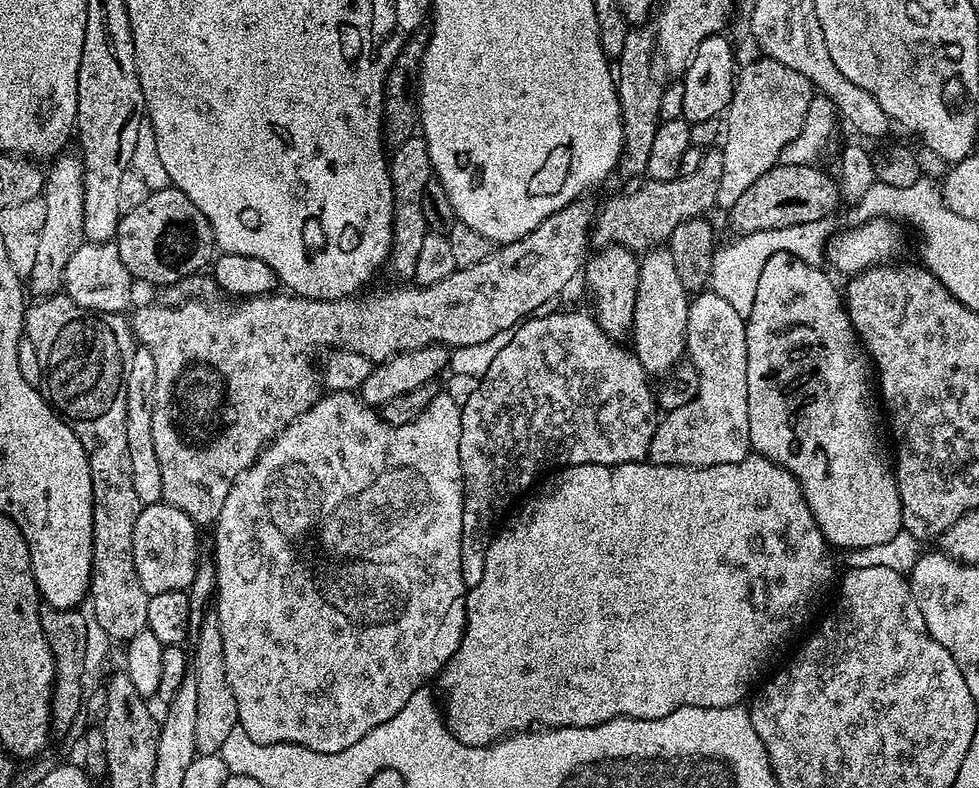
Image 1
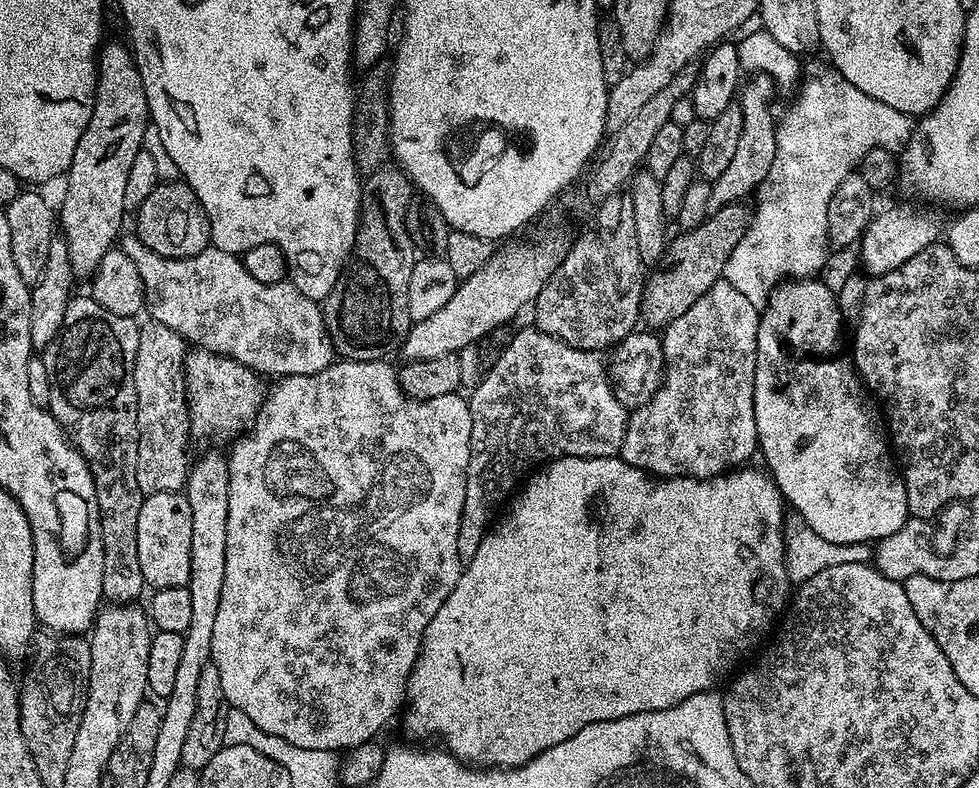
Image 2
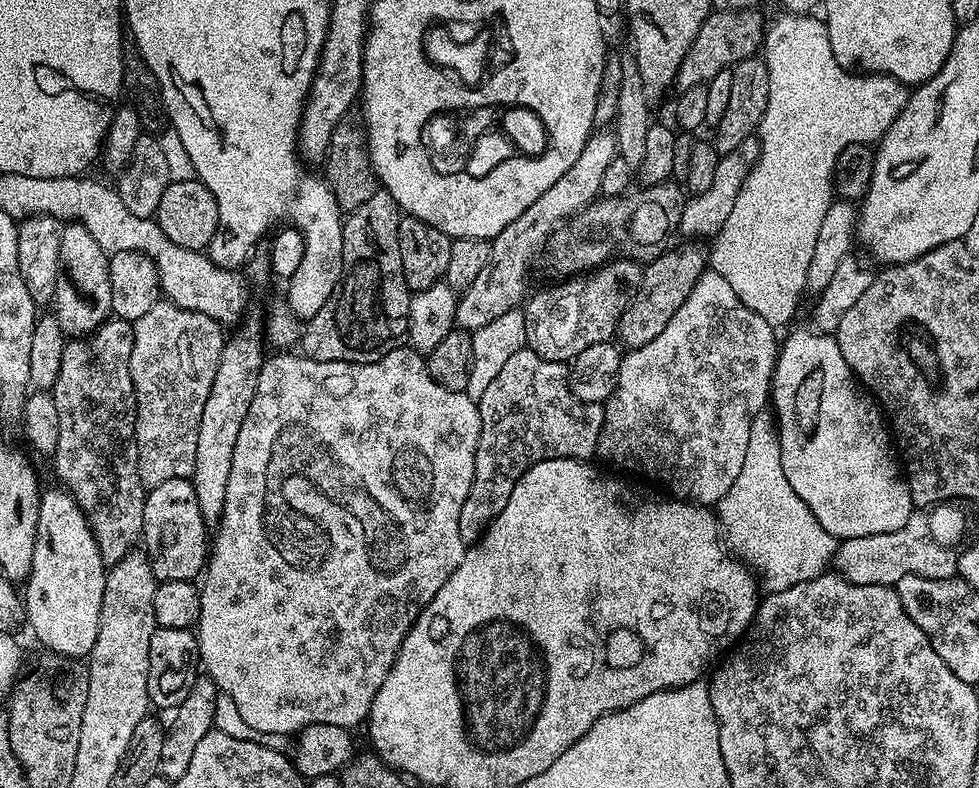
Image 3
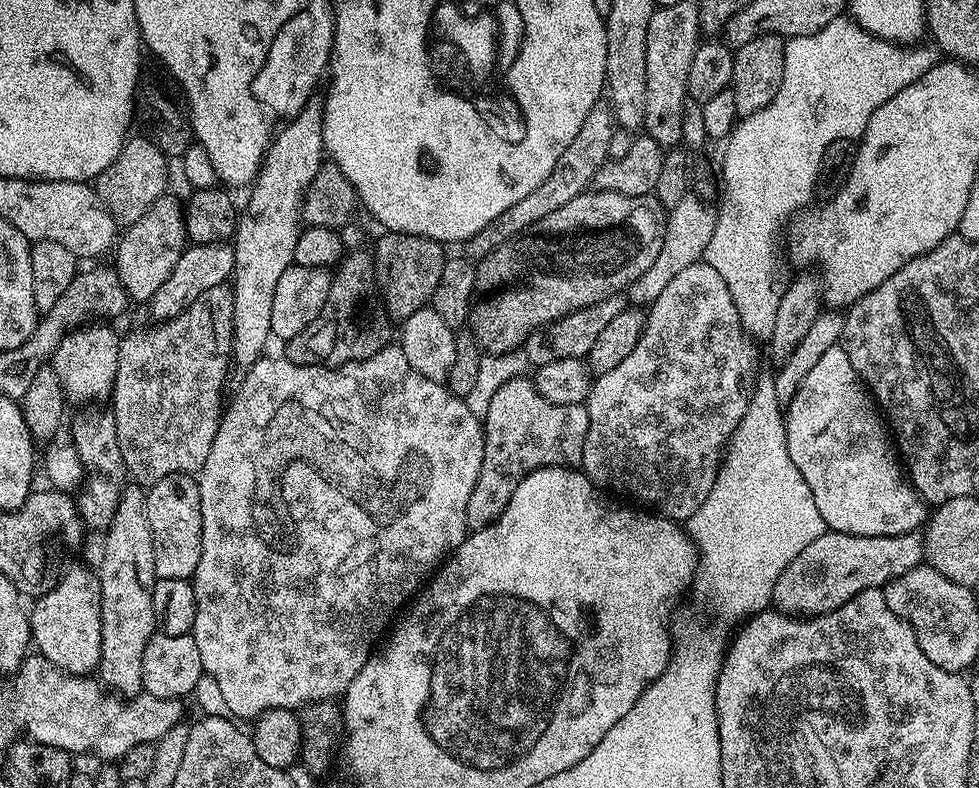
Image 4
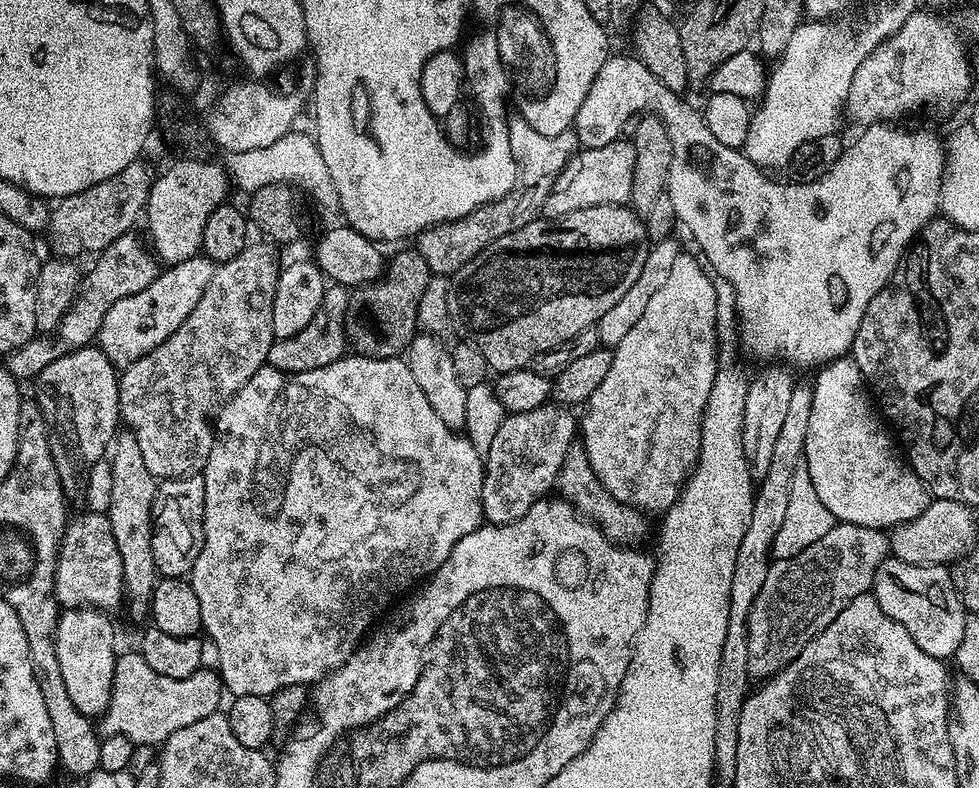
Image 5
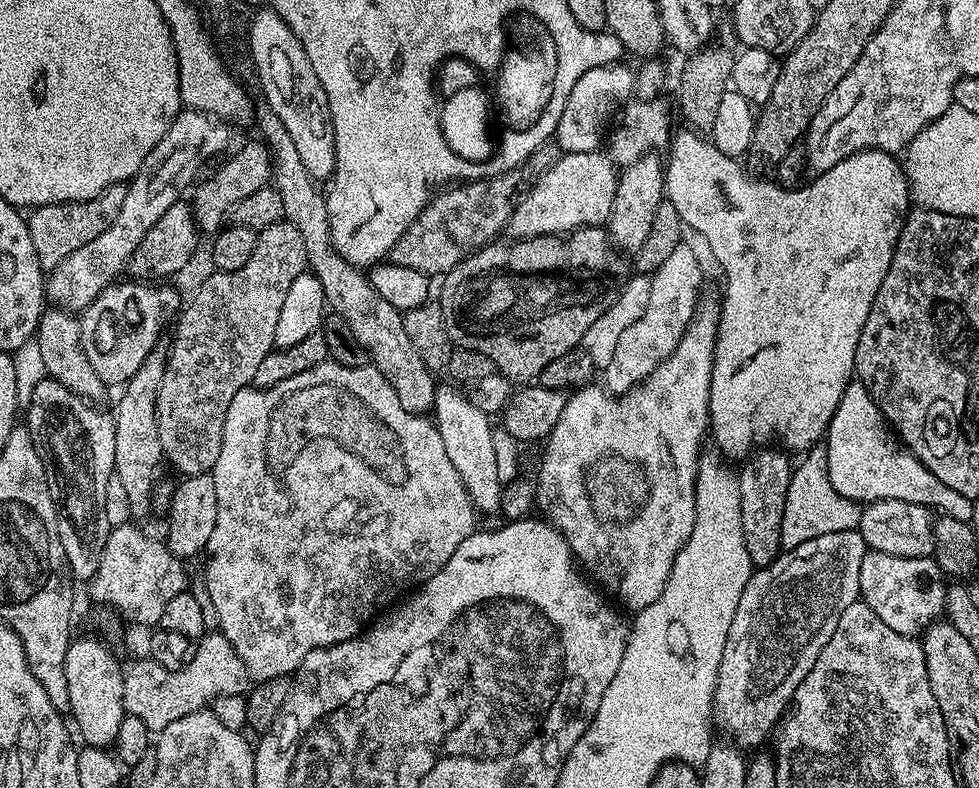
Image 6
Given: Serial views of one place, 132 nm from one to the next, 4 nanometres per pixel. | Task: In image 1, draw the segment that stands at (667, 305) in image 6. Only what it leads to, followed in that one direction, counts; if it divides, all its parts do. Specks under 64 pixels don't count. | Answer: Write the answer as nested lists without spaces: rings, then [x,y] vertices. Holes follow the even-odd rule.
[[[705,290],[695,297],[688,306],[688,321],[686,322],[686,334],[688,342],[686,345],[687,359],[698,370],[698,378],[700,379],[700,389],[693,400],[684,404],[680,408],[671,409],[667,413],[668,416],[659,421],[653,434],[653,440],[649,444],[647,459],[654,464],[679,464],[681,468],[709,468],[710,466],[722,466],[723,464],[740,464],[750,455],[752,443],[750,442],[750,414],[748,413],[748,387],[746,386],[746,330],[744,325],[745,317],[738,314],[738,310],[734,310],[734,306],[730,306],[730,302],[726,302],[726,298],[722,298],[718,293],[711,290]]]

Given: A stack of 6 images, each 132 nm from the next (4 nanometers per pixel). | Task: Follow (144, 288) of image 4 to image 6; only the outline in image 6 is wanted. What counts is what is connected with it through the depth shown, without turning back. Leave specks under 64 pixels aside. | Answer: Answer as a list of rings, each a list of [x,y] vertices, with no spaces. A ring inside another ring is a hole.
[[[253,138],[249,144],[242,145],[236,153],[234,152],[227,157],[229,160],[209,180],[202,181],[203,179],[201,179],[191,193],[191,196],[193,195],[190,196],[192,213],[196,216],[201,233],[215,233],[225,223],[232,208],[238,202],[242,202],[242,198],[248,198],[250,194],[254,194],[254,190],[269,187],[272,180],[272,153],[269,152],[268,146],[263,140]]]

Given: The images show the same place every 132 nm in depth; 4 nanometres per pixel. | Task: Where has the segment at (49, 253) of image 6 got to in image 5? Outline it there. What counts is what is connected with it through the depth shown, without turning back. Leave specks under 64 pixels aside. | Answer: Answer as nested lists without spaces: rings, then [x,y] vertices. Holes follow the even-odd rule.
[[[143,159],[130,162],[119,176],[106,182],[98,182],[78,194],[70,194],[59,201],[57,208],[51,209],[46,236],[52,239],[52,248],[57,257],[77,258],[83,252],[99,254],[110,242],[133,231],[136,219],[141,219],[152,189],[154,171]]]

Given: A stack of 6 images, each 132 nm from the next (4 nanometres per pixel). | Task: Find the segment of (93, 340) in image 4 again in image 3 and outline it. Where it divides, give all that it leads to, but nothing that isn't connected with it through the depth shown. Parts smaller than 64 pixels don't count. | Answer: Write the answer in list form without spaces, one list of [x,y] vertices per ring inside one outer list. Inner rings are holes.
[[[68,222],[60,230],[60,273],[54,297],[54,315],[65,337],[79,338],[94,331],[112,316],[110,302],[109,253],[94,242],[94,234],[86,226]]]

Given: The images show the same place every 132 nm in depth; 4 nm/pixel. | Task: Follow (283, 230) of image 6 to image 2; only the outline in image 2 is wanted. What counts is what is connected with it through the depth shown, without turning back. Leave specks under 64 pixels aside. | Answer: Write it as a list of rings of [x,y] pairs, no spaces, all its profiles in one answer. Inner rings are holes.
[[[145,323],[140,329],[138,354],[134,362],[134,386],[138,402],[138,474],[136,481],[145,496],[155,492],[178,492],[188,483],[190,418],[188,395],[184,393],[186,341],[170,326]]]

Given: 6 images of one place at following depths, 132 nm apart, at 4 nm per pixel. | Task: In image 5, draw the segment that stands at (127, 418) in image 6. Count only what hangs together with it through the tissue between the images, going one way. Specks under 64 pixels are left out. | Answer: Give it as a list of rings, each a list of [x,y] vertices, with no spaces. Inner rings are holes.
[[[124,430],[117,435],[110,452],[110,461],[113,485],[106,515],[114,534],[114,542],[118,546],[118,554],[122,558],[126,609],[134,619],[140,620],[143,616],[145,619],[152,607],[152,595],[158,579],[152,553],[152,507],[156,501],[158,478],[150,474],[142,458],[142,450],[138,448],[138,442],[130,431]]]

